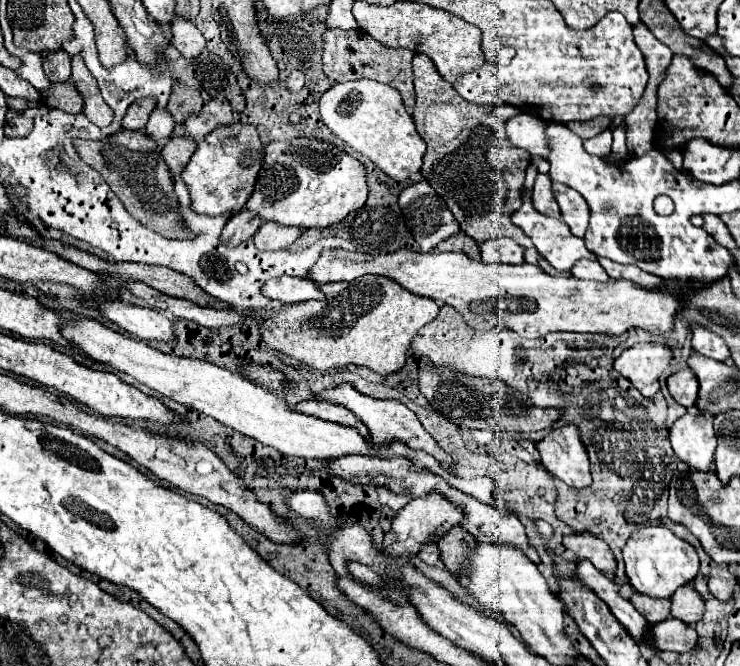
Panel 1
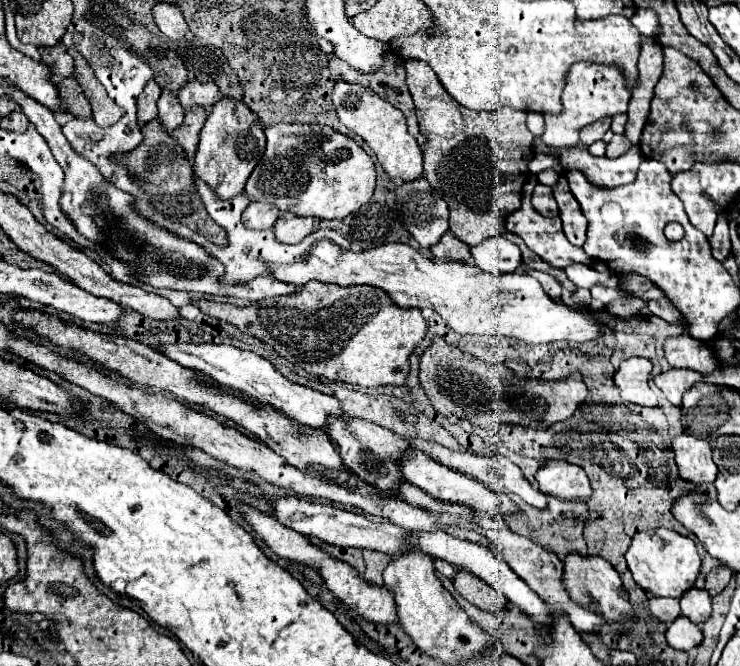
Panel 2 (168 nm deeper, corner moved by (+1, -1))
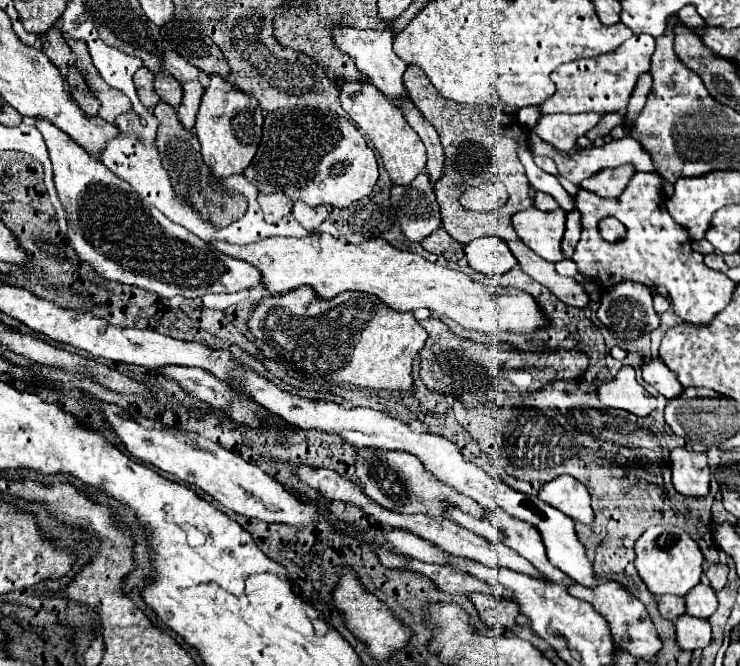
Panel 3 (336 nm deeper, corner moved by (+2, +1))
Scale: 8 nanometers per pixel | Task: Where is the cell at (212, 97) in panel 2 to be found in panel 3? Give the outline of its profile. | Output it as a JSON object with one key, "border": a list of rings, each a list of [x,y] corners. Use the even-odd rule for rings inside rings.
{"border":[[[165,50],[165,54],[163,54],[163,68],[169,70],[179,82],[197,80],[199,78],[199,70],[193,64],[189,64],[183,56],[179,56],[177,52]]]}

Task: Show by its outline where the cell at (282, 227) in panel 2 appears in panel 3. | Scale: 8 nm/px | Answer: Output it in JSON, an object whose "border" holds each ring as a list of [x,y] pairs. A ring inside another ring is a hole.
{"border":[[[295,202],[293,204],[293,218],[297,218],[297,222],[301,222],[301,226],[309,232],[317,230],[319,224],[325,222],[329,214],[329,208],[327,206],[317,206],[317,208],[311,208],[307,206],[305,202]]]}

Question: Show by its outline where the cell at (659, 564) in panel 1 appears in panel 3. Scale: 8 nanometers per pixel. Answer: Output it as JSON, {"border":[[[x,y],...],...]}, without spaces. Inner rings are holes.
{"border":[[[673,526],[647,528],[641,534],[641,538],[635,542],[635,554],[637,554],[635,566],[643,582],[655,596],[663,596],[663,594],[685,596],[701,580],[703,554],[699,550],[699,544],[691,538],[691,534],[687,534],[681,528],[673,528]]]}

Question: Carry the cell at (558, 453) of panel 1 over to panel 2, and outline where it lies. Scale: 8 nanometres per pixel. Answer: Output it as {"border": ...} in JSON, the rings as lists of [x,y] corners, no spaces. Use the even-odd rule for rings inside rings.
{"border":[[[546,460],[536,472],[536,482],[540,492],[554,494],[566,500],[586,500],[592,496],[592,484],[582,466],[570,464],[566,460]]]}

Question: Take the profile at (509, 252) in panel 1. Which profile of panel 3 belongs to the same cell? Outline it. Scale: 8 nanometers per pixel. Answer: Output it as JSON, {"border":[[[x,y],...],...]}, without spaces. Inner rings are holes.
{"border":[[[483,236],[469,242],[465,246],[465,258],[475,272],[489,276],[501,276],[517,264],[509,246],[499,236]]]}

